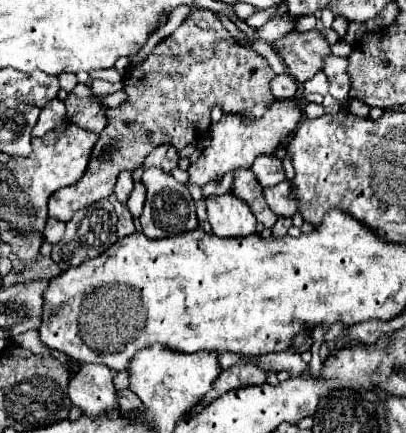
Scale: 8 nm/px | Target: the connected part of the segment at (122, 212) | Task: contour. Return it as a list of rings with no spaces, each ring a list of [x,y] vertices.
[[[111,195],[111,197],[109,197],[109,201],[115,205],[115,213],[117,213],[117,235],[119,235],[119,237],[127,237],[127,235],[135,233],[133,217],[131,217],[131,213],[129,213],[127,205],[119,203],[119,201],[115,199],[115,195]]]

